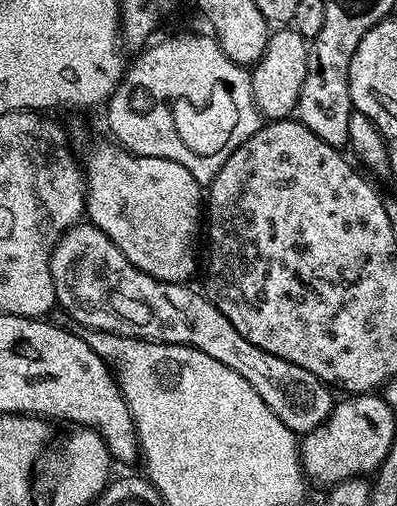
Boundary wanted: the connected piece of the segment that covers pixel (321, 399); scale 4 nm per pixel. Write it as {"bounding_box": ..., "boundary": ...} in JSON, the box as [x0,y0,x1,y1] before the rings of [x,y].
{"bounding_box":[50,222,336,435],"boundary":[[[77,222],[60,237],[58,244],[55,245],[55,249],[51,253],[50,271],[51,278],[54,279],[57,306],[61,310],[64,309],[78,324],[80,324],[81,328],[102,330],[104,333],[118,334],[121,337],[136,337],[140,340],[166,342],[170,345],[191,345],[196,350],[205,351],[212,359],[217,359],[218,362],[225,363],[226,367],[230,367],[232,371],[237,371],[242,375],[242,377],[258,391],[258,395],[261,396],[262,401],[274,411],[278,419],[281,419],[286,424],[286,427],[290,427],[293,433],[297,435],[306,434],[310,432],[310,430],[313,430],[314,427],[320,426],[332,413],[336,397],[335,394],[334,396],[332,395],[333,390],[329,387],[327,382],[318,379],[313,372],[307,371],[304,367],[300,367],[296,363],[290,363],[289,360],[280,359],[278,356],[272,355],[270,352],[264,351],[260,347],[255,347],[254,343],[250,343],[248,339],[243,338],[243,336],[235,330],[234,325],[230,323],[226,315],[223,315],[222,311],[218,311],[216,305],[213,304],[203,292],[200,292],[198,289],[197,291],[192,289],[193,286],[183,282],[174,284],[158,281],[146,272],[139,271],[138,267],[134,267],[127,259],[126,255],[123,255],[122,251],[118,250],[118,247],[115,247],[113,240],[91,222]]]}

